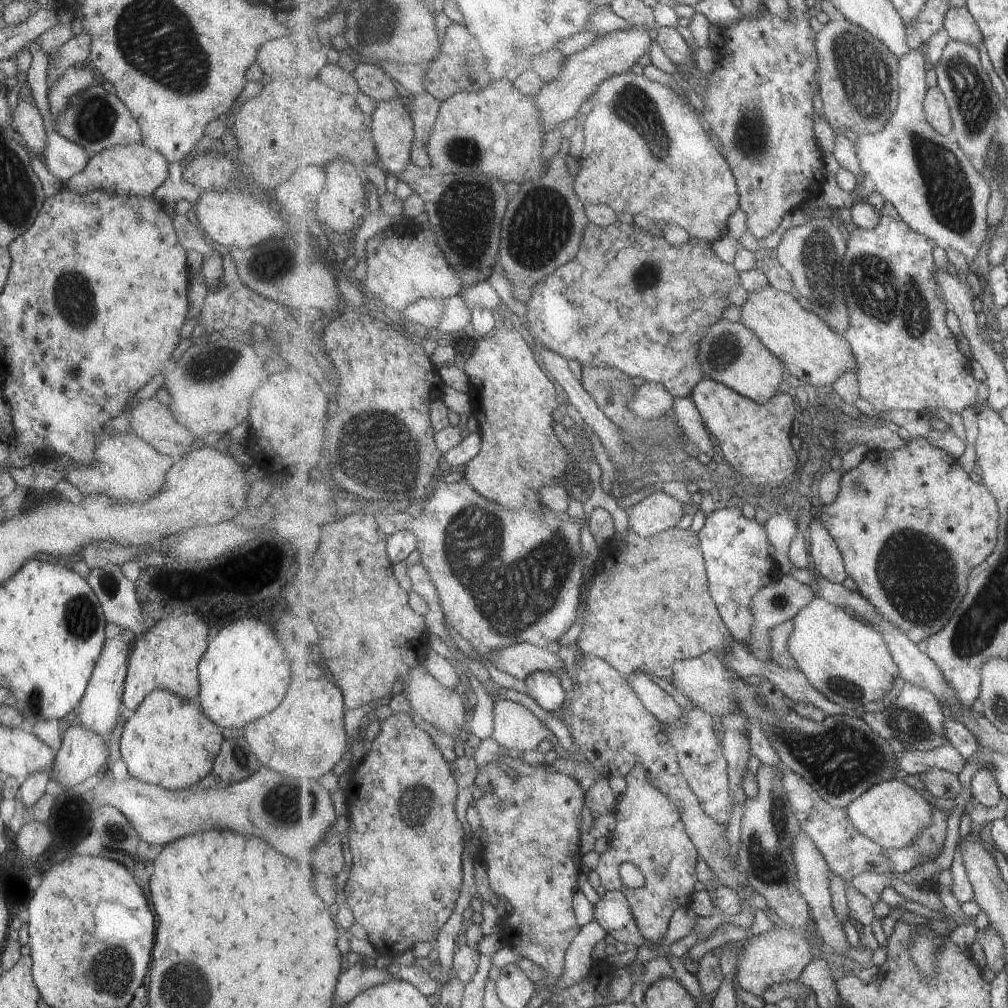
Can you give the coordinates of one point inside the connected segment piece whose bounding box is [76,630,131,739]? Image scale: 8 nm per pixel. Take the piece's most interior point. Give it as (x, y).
(100, 705)

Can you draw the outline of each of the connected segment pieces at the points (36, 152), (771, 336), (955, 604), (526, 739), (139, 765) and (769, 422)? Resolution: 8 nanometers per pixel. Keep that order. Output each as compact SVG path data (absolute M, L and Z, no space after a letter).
M17 100L13 112L13 127L21 136L21 144L31 152L31 155L40 157L45 146L45 131L40 112L36 105L27 100Z
M771 284L747 294L741 306L741 322L757 333L763 344L784 361L801 384L833 387L841 375L858 370L858 362L849 342L833 332L820 316L805 310L790 293Z
M908 437L907 444L897 450L869 450L865 458L854 469L843 474L840 492L835 502L816 508L819 520L827 527L843 555L848 578L855 582L861 596L866 598L883 618L886 618L893 626L900 628L915 644L928 642L933 635L941 632L949 624L961 606L965 595L968 594L968 578L972 574L972 570L988 559L998 543L1001 515L993 493L983 482L973 482L969 478L969 473L963 470L956 458L945 450L929 444L925 437Z
M503 699L494 705L494 733L493 738L504 747L515 748L522 753L537 751L543 740L552 736L551 731L545 727L543 722L528 710L523 704Z
M154 688L143 697L139 706L131 714L125 714L119 740L120 758L125 762L130 777L164 789L185 789L211 772L222 740L221 728L202 713L196 701L187 701L174 692Z
M705 378L697 384L692 392L693 402L698 406L706 427L718 447L720 454L725 454L722 458L724 464L739 475L743 475L752 484L759 487L770 488L777 495L781 489L778 487L783 480L795 482L795 470L797 470L797 451L792 443L791 424L795 420L798 405L793 393L783 388L767 403L759 404L749 397L743 396L740 392L729 388L726 384L716 380Z

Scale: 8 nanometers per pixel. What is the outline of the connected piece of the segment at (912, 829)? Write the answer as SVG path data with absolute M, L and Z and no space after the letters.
M897 778L875 785L848 806L847 810L857 830L886 850L915 845L916 840L933 824L932 808L917 789L911 788L902 778Z

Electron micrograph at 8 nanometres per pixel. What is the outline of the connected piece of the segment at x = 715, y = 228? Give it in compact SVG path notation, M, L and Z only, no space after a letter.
M631 71L604 82L594 98L596 101L583 128L585 146L579 160L581 170L575 182L581 202L609 204L616 213L643 214L653 222L677 224L693 239L713 242L723 238L729 218L740 209L740 190L728 160L713 148L709 134L701 126L701 118L687 100L668 85Z

